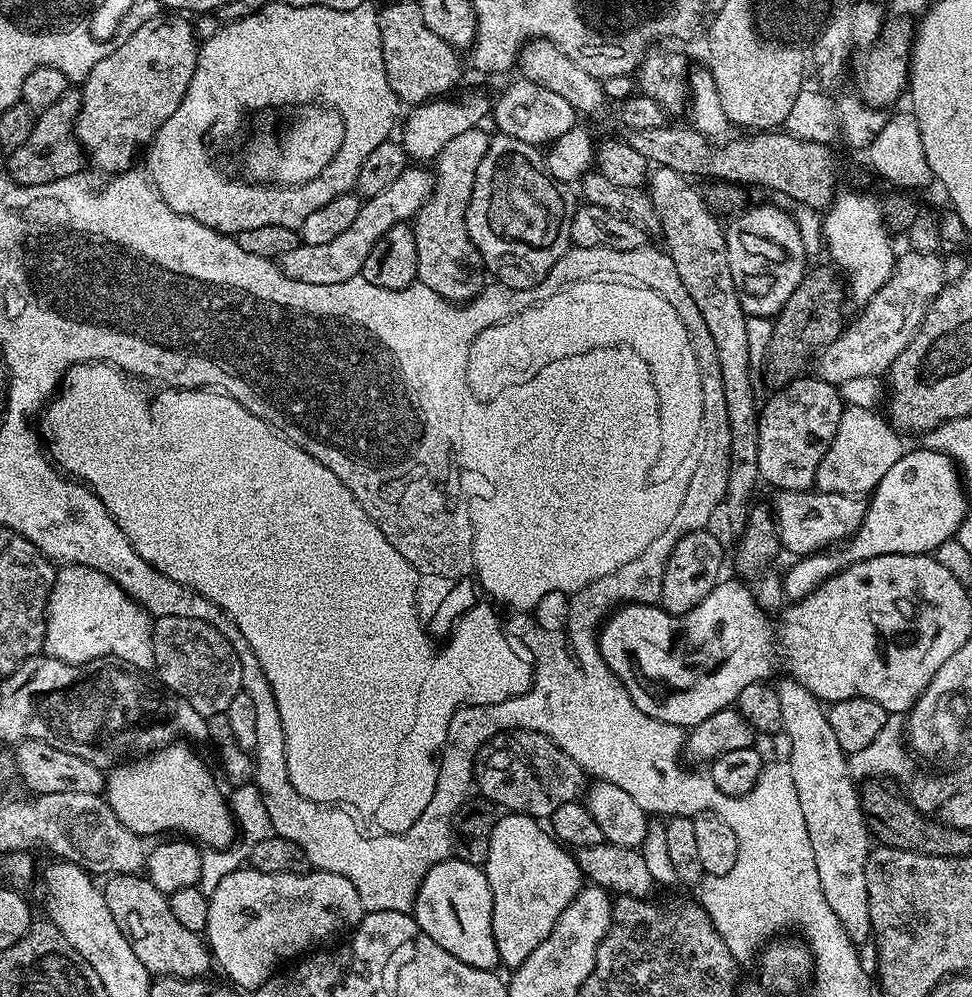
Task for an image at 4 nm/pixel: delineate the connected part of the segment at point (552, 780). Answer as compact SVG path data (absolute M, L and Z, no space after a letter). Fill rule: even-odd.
M513 730L491 736L481 746L474 765L474 788L483 799L495 804L497 809L505 813L521 812L523 816L550 818L554 810L558 810L558 806L566 806L566 802L576 800L585 791L586 773L578 766L578 762L574 762L574 758L570 758L570 754L563 752L541 732Z

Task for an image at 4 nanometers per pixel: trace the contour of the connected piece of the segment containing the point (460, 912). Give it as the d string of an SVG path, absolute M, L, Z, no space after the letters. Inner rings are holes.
M449 858L438 862L422 878L414 909L416 924L430 934L442 950L454 954L459 962L475 968L495 969L500 964L492 925L490 882L483 867Z

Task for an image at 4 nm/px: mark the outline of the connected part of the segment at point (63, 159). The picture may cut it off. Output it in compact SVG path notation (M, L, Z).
M69 90L54 106L39 113L30 138L7 157L8 173L22 186L54 184L62 178L79 176L86 168L86 153L76 137L76 119L80 113L80 92Z

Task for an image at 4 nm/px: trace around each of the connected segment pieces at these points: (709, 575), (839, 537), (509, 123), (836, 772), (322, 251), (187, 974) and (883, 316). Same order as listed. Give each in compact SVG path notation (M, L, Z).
M693 530L683 533L668 551L666 570L661 578L659 607L666 609L671 616L685 616L690 610L710 594L722 579L720 571L724 568L724 548L712 532Z
M809 490L806 492L777 491L774 511L776 514L776 533L780 536L780 547L785 553L793 552L793 557L813 556L833 546L843 545L864 525L864 515L868 509L867 503L861 497L850 494L830 494Z
M523 78L516 80L492 106L492 120L494 118L496 130L501 135L539 147L551 144L576 126L578 113L573 110L566 98L559 97L554 90L538 86L529 80Z
M784 678L781 684L775 685L778 702L782 706L783 735L788 735L788 756L786 762L790 766L790 774L794 774L794 790L798 790L798 806L802 806L802 818L806 818L806 834L810 834L810 850L814 850L814 866L818 866L818 882L822 882L822 892L826 894L826 902L830 902L830 910L838 914L838 922L846 930L846 934L857 946L869 943L872 935L870 926L870 906L866 894L866 862L870 851L870 833L868 822L864 819L864 810L860 806L858 784L848 769L849 757L838 746L838 738L834 738L834 730L830 730L828 713L825 705L810 690L806 690L798 681Z
M409 166L391 186L382 190L382 194L367 197L361 203L358 218L354 218L354 223L347 230L342 230L338 238L318 246L301 242L294 250L282 254L278 261L280 269L298 282L310 282L310 286L334 286L334 282L346 282L361 275L374 242L378 242L378 238L382 238L390 226L411 221L417 210L430 198L434 176L424 168L427 167Z
M147 875L111 877L102 891L106 906L110 906L110 914L114 914L114 922L118 922L118 930L122 930L134 954L138 954L138 962L142 962L153 977L180 976L183 980L190 980L203 977L203 972L213 967L214 961L205 937L186 930L186 926L174 918L168 896L154 887Z
M905 252L897 257L892 276L885 286L861 307L856 320L847 323L838 338L817 353L812 370L820 380L845 386L854 380L885 375L920 329L926 310L944 288L947 277L937 253Z

